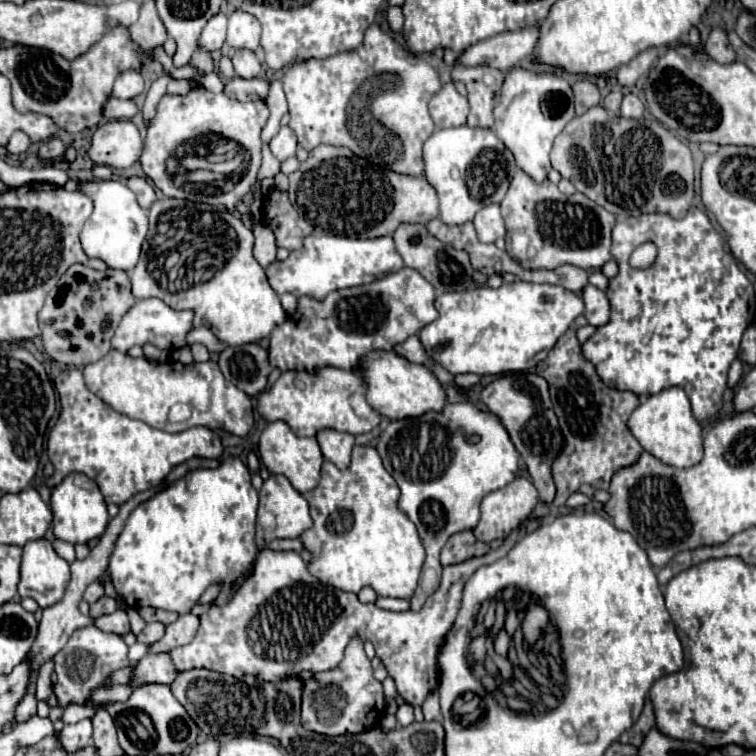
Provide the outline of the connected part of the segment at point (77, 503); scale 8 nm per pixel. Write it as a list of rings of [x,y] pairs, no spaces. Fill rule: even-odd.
[[[70,473],[54,491],[50,497],[50,507],[54,513],[52,521],[52,531],[58,539],[78,545],[78,543],[88,543],[96,537],[100,537],[108,525],[108,511],[106,511],[106,501],[102,499],[102,493],[98,485],[82,475],[82,473]]]

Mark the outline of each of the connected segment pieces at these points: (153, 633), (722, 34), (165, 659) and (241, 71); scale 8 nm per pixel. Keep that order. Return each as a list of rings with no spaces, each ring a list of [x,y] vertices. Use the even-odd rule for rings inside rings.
[[[154,621],[154,623],[148,623],[144,629],[142,629],[142,633],[138,635],[138,641],[140,643],[156,643],[162,635],[164,635],[164,625],[162,623],[158,623],[158,621]]]
[[[720,27],[710,31],[708,41],[704,43],[704,49],[718,63],[732,63],[732,61],[736,61],[736,53],[734,53],[734,49],[728,43],[726,31],[720,29]]]
[[[148,653],[134,665],[134,675],[128,681],[132,687],[140,687],[146,683],[162,683],[170,685],[178,675],[168,653]]]
[[[238,49],[232,57],[232,63],[234,63],[234,69],[236,69],[236,75],[238,77],[244,77],[244,79],[252,79],[252,77],[258,77],[262,67],[260,67],[260,61],[256,59],[254,51],[246,51],[246,49]]]

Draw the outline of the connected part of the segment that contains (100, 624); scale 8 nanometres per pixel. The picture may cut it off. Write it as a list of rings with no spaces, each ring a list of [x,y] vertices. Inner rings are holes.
[[[118,607],[110,615],[100,615],[98,619],[92,619],[94,625],[106,633],[116,633],[116,635],[126,635],[130,633],[130,623],[124,607]]]

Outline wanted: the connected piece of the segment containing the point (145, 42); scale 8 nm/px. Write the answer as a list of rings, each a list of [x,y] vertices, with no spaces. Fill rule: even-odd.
[[[146,1],[140,7],[140,17],[134,25],[128,27],[132,39],[140,45],[144,53],[152,53],[156,45],[162,45],[166,41],[166,27],[162,19],[158,17],[154,1]]]

